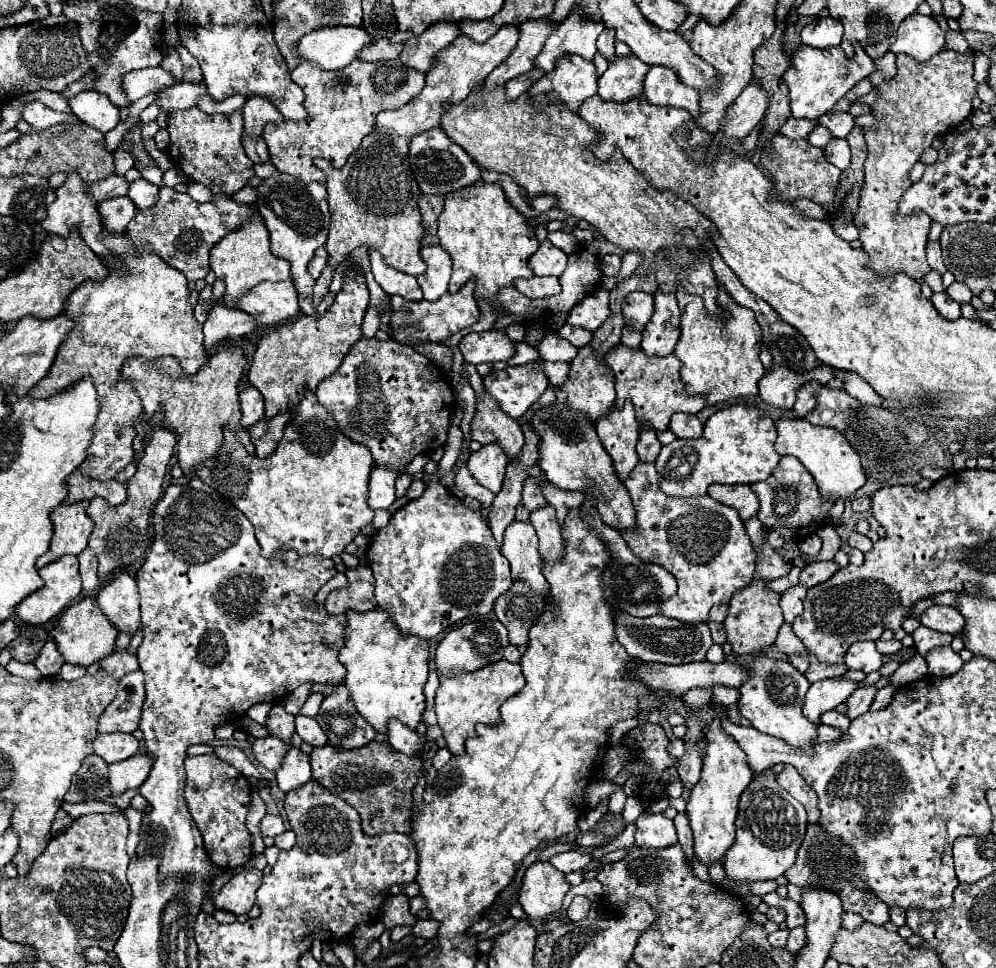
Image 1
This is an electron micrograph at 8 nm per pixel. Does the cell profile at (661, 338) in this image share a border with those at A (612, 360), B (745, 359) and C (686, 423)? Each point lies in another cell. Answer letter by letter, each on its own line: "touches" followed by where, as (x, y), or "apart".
A: touches (654, 355)
B: touches (680, 321)
C: apart

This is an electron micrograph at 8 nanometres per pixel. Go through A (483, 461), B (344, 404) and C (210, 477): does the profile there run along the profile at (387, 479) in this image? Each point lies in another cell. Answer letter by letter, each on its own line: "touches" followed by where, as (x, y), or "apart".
A: apart
B: touches (388, 467)
C: touches (367, 490)

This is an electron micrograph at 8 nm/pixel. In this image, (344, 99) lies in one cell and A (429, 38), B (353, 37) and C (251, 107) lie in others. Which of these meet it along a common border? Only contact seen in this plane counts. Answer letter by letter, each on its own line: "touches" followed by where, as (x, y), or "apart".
A: touches (411, 66)
B: touches (324, 68)
C: touches (270, 121)

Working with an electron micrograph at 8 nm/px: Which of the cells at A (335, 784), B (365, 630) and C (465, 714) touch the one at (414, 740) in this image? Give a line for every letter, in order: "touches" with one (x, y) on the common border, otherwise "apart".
A: touches (401, 752)
B: touches (401, 722)
C: apart

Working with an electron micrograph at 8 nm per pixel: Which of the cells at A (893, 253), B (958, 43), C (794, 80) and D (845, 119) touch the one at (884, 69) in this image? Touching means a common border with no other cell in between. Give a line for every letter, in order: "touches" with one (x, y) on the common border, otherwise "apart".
A: touches (894, 76)
B: apart
C: touches (875, 68)
D: apart

